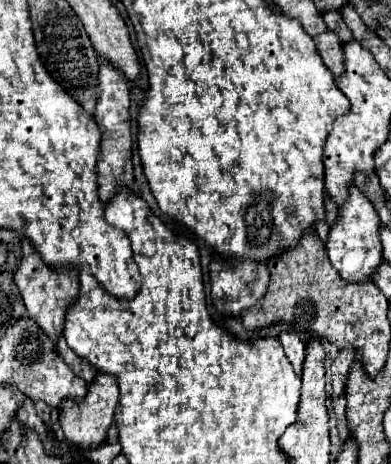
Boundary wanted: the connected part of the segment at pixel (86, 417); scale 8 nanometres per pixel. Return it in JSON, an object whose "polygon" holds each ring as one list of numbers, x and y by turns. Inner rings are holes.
{"polygon":[[98,372,92,384,88,386,88,394,82,402,66,398,60,404,60,424,66,434,66,442,76,444,80,448,98,448,106,440,106,432,114,420,114,408,118,404,118,384,114,376]]}

